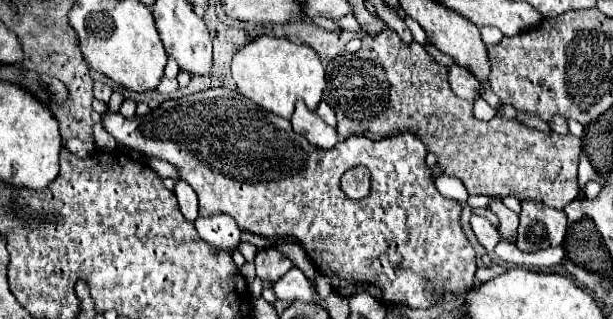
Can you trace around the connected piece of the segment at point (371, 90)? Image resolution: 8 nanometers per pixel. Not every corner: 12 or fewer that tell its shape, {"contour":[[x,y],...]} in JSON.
{"contour":[[385,28],[327,64],[341,140],[413,132],[469,194],[563,210],[581,140],[473,118]]}

